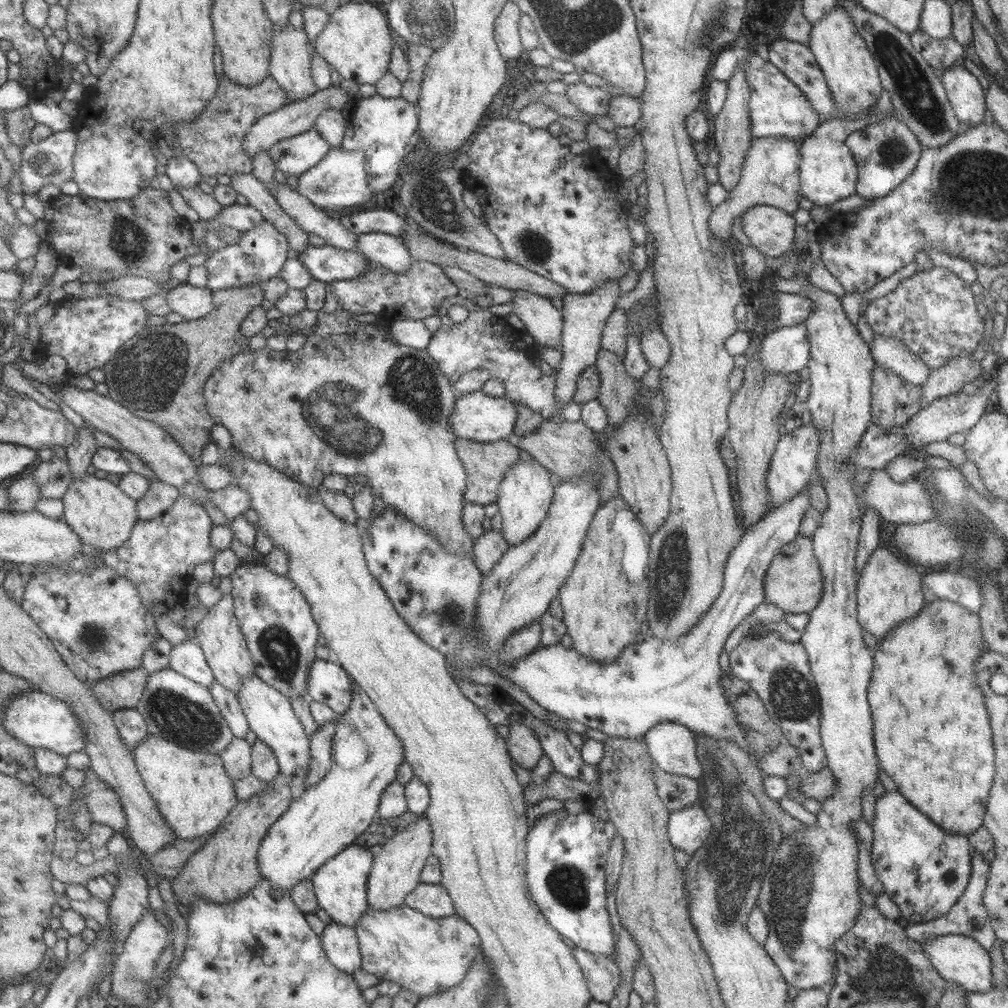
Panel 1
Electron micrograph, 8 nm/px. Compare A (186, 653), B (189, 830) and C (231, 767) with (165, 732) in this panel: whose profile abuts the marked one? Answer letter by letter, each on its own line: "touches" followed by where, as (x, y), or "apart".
A: touches (187, 677)
B: touches (181, 745)
C: touches (225, 746)

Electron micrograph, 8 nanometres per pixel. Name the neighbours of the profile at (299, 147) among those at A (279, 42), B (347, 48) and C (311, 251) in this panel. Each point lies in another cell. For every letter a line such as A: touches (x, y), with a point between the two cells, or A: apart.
A: apart
B: apart
C: apart

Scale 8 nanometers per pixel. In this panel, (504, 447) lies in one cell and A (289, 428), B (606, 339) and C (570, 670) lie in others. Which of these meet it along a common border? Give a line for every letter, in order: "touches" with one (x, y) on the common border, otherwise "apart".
A: touches (462, 468)
B: apart
C: apart

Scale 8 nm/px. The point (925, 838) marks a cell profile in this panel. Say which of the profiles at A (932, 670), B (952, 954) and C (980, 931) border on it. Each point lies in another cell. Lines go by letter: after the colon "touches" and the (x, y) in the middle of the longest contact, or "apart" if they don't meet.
A: touches (927, 817)
B: apart
C: touches (954, 902)

